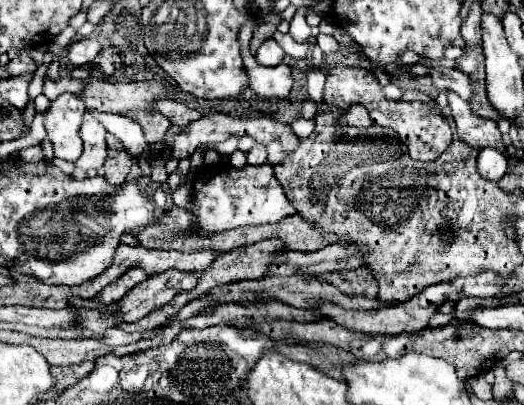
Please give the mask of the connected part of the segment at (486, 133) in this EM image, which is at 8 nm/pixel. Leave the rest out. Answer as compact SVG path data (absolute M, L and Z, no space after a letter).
M448 92L448 100L450 100L452 118L456 122L460 140L464 140L466 144L470 144L470 146L474 146L478 150L486 148L486 146L504 150L502 134L500 134L494 120L486 120L482 116L476 116L468 108L468 104L464 100L460 100L460 96L456 96L454 92Z

